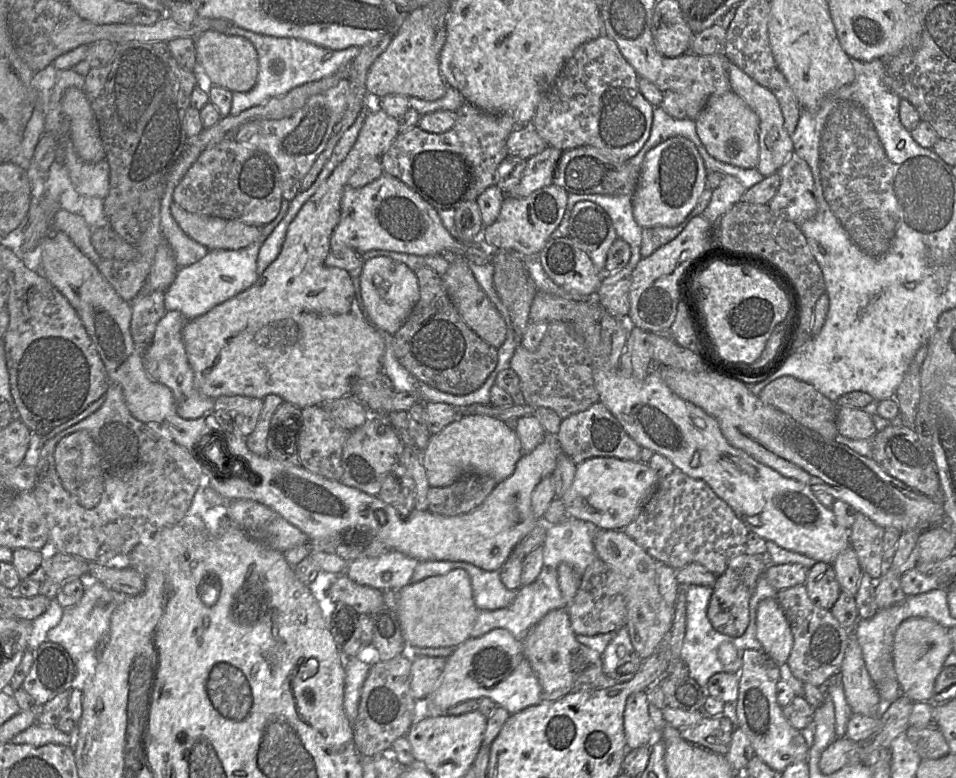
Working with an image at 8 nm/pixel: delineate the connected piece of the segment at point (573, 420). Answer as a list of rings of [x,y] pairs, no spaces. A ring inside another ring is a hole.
[[[599,401],[582,412],[562,419],[556,437],[563,453],[575,465],[594,457],[614,457],[633,462],[640,462],[641,459],[642,448],[626,433],[607,407]]]

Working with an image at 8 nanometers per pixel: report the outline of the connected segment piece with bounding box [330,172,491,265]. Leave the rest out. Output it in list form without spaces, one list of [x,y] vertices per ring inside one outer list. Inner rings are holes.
[[[385,172],[373,182],[361,187],[344,188],[340,202],[340,220],[334,229],[330,247],[340,250],[348,247],[358,253],[370,250],[388,250],[418,256],[462,256],[468,262],[485,265],[491,261],[487,247],[464,244],[443,226],[438,211],[394,176]]]

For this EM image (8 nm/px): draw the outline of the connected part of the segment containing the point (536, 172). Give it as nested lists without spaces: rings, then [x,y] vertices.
[[[546,147],[542,152],[527,159],[519,183],[509,190],[505,196],[525,198],[534,191],[551,185],[562,152],[553,147]]]

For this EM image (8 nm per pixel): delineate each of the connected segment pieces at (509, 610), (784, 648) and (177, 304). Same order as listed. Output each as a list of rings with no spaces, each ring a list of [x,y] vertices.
[[[549,564],[541,569],[541,574],[536,580],[527,586],[521,586],[516,591],[514,601],[506,608],[493,611],[478,611],[475,623],[472,627],[470,638],[479,638],[492,630],[502,629],[510,633],[515,639],[522,641],[529,631],[550,611],[564,609],[564,603],[557,601],[557,571]]]
[[[766,598],[759,603],[756,636],[762,651],[778,666],[787,662],[793,646],[793,634],[777,598]]]
[[[282,200],[280,211],[276,218],[261,228],[259,239],[251,245],[239,250],[210,250],[200,261],[179,268],[173,283],[164,292],[166,312],[178,311],[187,320],[194,319],[207,313],[216,305],[250,288],[258,279],[257,257],[259,249],[285,217],[289,204],[288,200]]]

